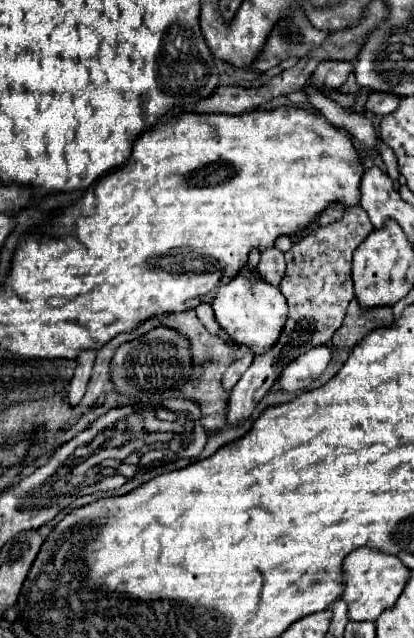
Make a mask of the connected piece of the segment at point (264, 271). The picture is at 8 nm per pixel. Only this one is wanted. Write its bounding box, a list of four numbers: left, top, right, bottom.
[258,248,286,286]

